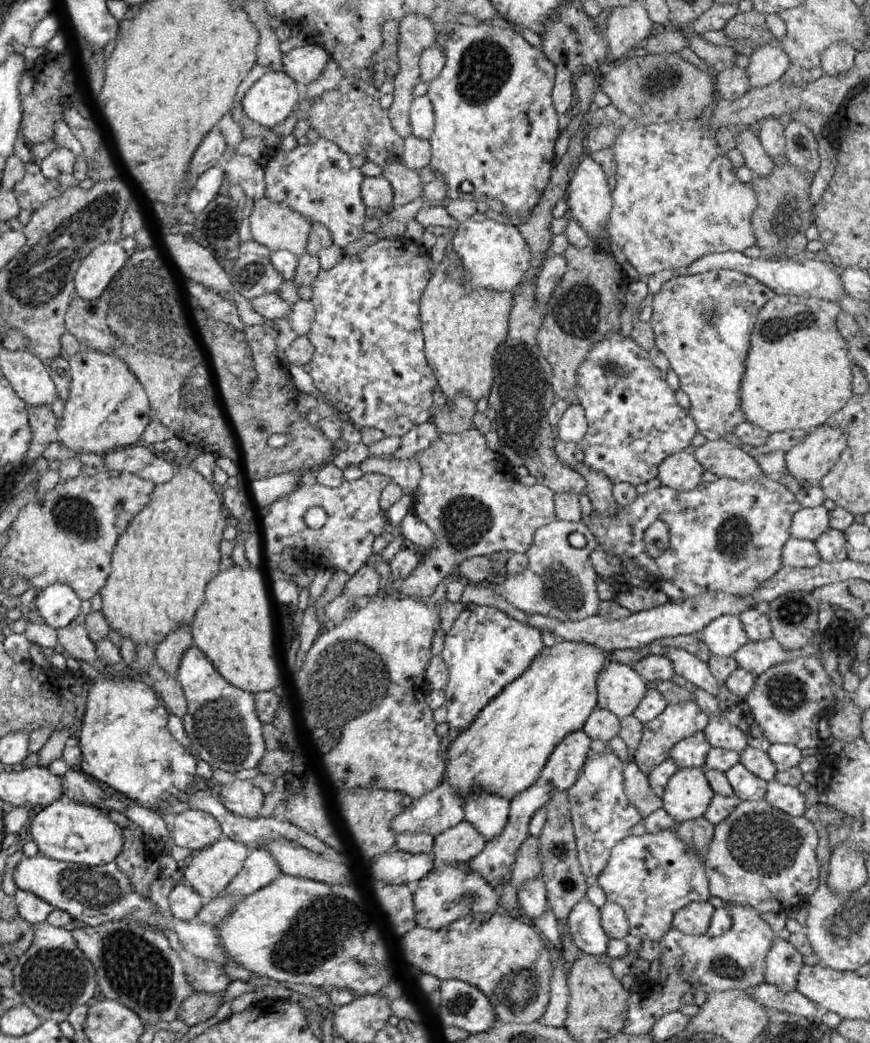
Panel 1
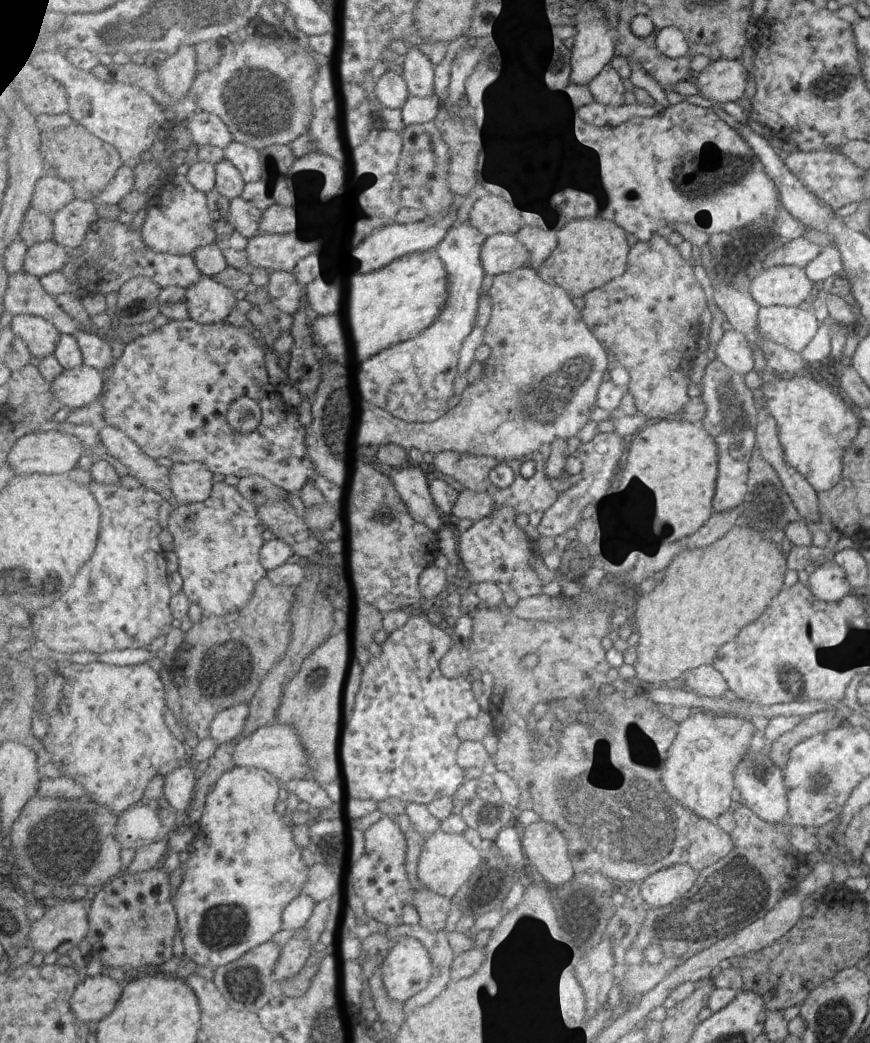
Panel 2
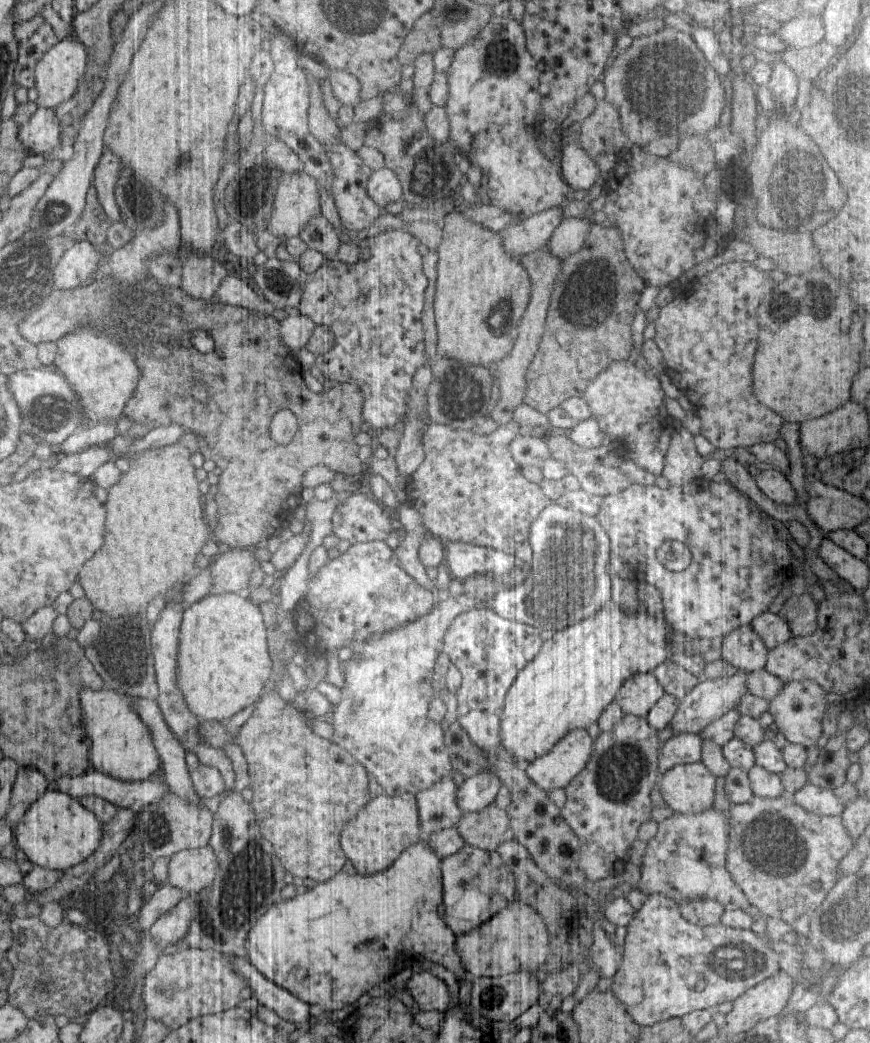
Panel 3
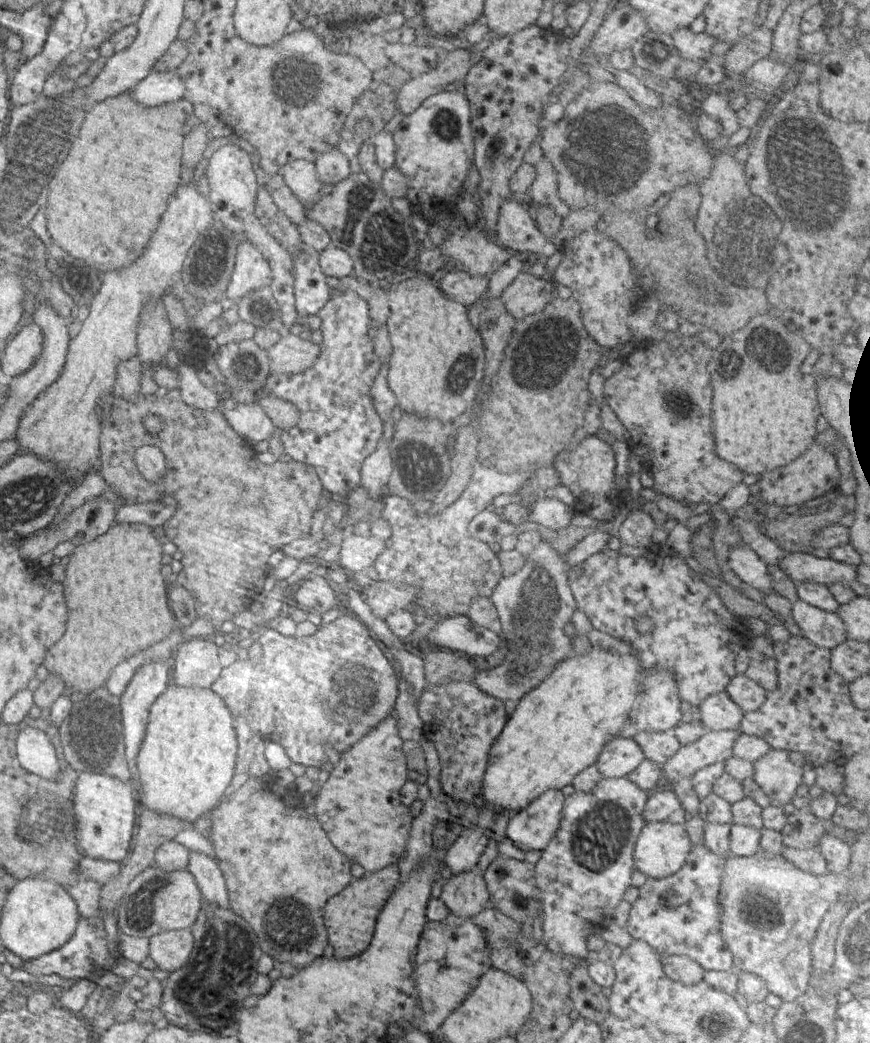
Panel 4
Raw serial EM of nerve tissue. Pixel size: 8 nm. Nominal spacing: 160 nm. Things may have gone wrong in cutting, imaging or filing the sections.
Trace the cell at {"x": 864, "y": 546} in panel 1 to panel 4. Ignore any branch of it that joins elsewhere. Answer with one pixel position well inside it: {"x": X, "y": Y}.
{"x": 865, "y": 618}

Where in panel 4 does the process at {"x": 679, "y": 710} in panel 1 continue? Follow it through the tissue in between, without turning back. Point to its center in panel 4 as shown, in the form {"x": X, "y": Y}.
{"x": 715, "y": 747}

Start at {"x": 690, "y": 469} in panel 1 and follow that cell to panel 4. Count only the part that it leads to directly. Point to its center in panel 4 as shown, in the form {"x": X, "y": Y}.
{"x": 638, "y": 529}

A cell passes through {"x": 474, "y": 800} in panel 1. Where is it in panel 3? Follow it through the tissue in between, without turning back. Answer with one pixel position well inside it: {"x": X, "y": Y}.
{"x": 490, "y": 652}

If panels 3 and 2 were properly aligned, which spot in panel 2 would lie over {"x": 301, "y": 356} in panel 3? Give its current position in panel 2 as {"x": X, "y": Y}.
{"x": 487, "y": 725}

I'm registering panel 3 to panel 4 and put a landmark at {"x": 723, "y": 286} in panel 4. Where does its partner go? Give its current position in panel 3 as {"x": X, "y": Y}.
{"x": 772, "y": 227}

